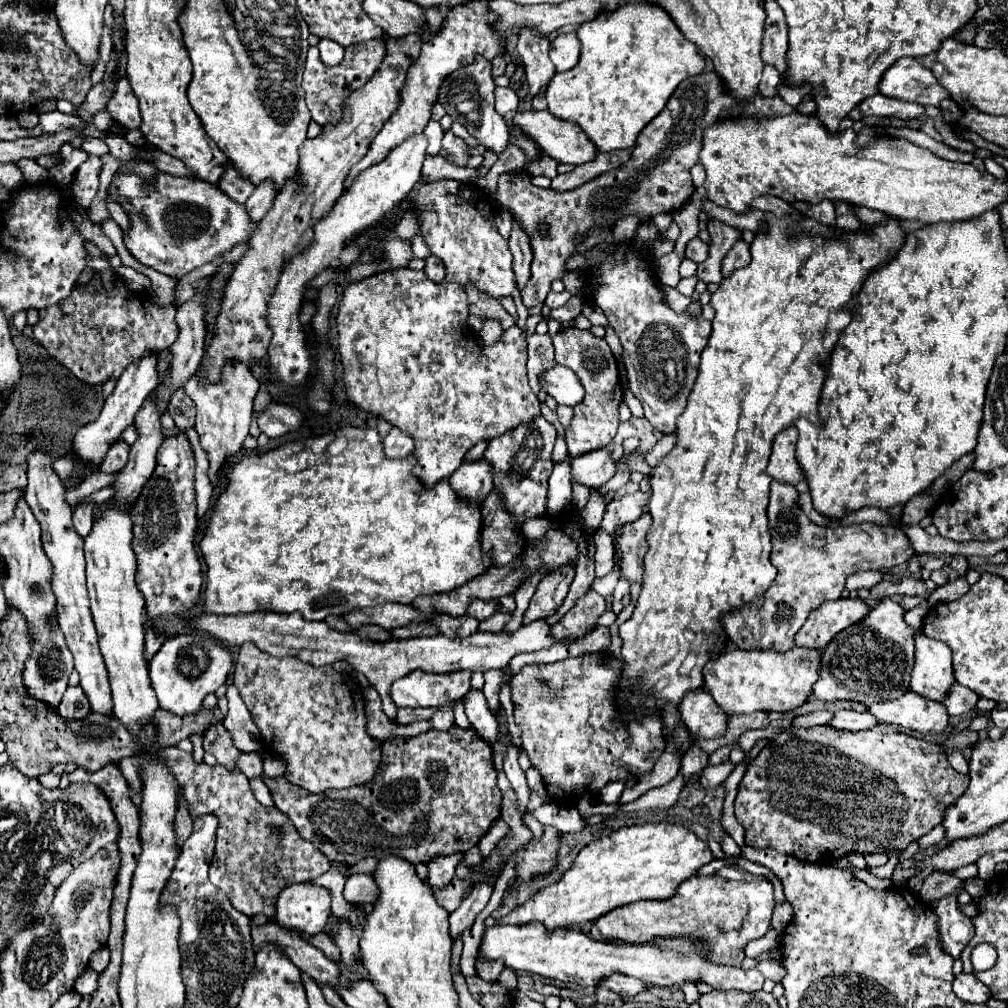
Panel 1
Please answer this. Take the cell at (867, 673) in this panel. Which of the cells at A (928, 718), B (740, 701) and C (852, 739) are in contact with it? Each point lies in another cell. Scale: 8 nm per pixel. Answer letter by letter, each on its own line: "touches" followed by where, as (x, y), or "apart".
A: touches (888, 699)
B: touches (818, 673)
C: apart

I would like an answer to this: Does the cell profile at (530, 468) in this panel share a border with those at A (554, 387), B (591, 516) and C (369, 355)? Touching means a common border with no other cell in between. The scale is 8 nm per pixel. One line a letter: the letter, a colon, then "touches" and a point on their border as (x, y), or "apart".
A: apart
B: apart
C: touches (515, 427)

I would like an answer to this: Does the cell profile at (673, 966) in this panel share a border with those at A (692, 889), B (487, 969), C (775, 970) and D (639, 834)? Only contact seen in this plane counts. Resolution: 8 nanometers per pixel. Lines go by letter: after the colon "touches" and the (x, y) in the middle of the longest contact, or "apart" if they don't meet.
A: touches (628, 943)
B: touches (492, 960)
C: touches (760, 971)
D: touches (541, 926)

